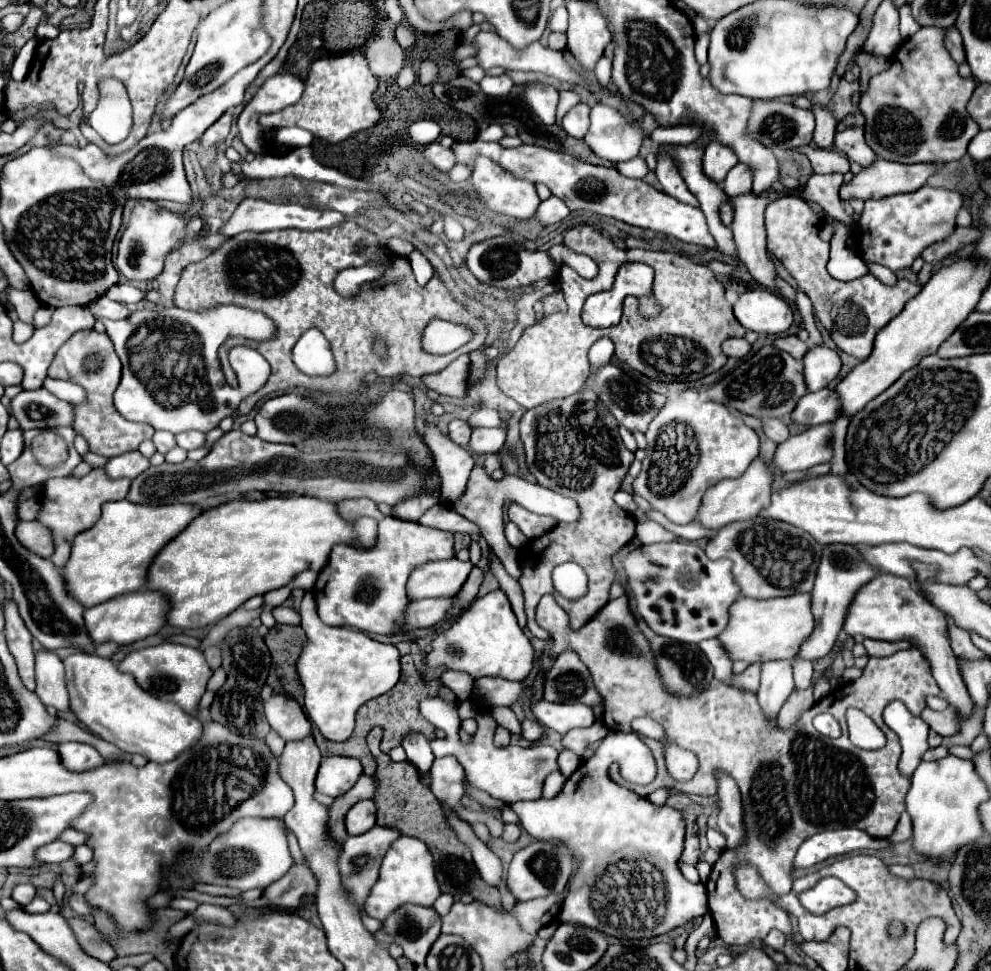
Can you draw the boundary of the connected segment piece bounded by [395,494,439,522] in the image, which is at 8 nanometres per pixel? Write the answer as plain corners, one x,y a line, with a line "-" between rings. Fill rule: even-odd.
425,494
425,496
419,496
419,498
413,498
413,500
407,500
407,502
401,502
395,506
395,516
401,518
401,520
411,520
411,522
417,522
423,512
431,506
435,506
439,502
439,494
437,496
431,496
431,494

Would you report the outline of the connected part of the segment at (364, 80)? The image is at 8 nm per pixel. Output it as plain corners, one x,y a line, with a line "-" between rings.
359,52
333,56
333,58
320,58
311,66
303,98
289,108
259,116
259,124
270,129
298,126
311,132
318,139
337,144
349,138
351,134
359,130
367,130
373,124
377,124
381,112
372,97
377,86
379,86
377,76
373,76
365,56

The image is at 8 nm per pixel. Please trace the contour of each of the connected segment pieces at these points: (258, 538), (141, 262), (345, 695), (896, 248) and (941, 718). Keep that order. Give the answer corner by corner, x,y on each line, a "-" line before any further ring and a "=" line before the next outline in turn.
287,494
263,500
231,500
205,510
157,554
147,576
147,588
163,592
171,600
171,610
167,614
169,626
185,630
205,628
229,616
249,598
287,586
295,574
303,570
321,572
335,544
373,548
377,544
377,522
373,518
357,518
353,522
345,520
337,512
335,502
319,500
315,496
=
139,200
139,206
133,210
129,228
125,230
125,234
119,240
119,252
117,252
117,264
115,264
115,268
127,280
149,282
149,280
153,280
153,278
157,278
161,274
165,256
173,248
177,248
187,234
195,236
195,234
201,232
201,228
203,228
203,224
201,224
199,218
185,220
181,216
175,216
169,210
159,208
151,200
=
307,592
301,600
301,628
305,630
307,642
303,644
303,652
297,660
297,674
305,690
305,710
309,708
307,716
311,722
321,730
321,734
331,742
345,742
355,726
355,712
361,704
365,704
371,698
377,698
385,692
389,692
397,680
399,680
399,650
393,644
381,644
377,640
371,640
365,632
351,630
351,628
333,628
319,620
313,594
=
923,186
917,192
867,200
857,222
855,240
865,262
877,262
893,272
909,268
913,260
933,242
947,238
955,228
955,214
963,206
963,198
955,190
=
929,706
921,712
921,718
929,724
931,730
935,730
941,736
953,736
959,732
959,722
955,718
955,712
951,708
945,708
941,712
933,712

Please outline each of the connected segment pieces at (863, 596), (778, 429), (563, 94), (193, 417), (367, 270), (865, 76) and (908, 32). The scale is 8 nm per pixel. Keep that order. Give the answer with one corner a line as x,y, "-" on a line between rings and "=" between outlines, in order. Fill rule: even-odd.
879,574
869,584
865,584
853,604
849,606
849,614
845,620
843,630
849,636
861,634
865,638
873,640
885,640
885,642
899,642
909,640
915,648
923,652
927,662
931,664
931,672
935,682
941,688
941,694
945,694
945,700
963,716
969,718
973,710
973,700
967,692
967,686
963,684
963,678
959,674
959,660
955,658
949,636
947,636
947,616
939,612
917,588
911,580
891,576
891,574
=
779,418
763,420
763,432
767,434
767,438
771,438
777,444
781,444
783,440
789,438
789,428
=
561,90
561,92
559,92
559,106
557,106
555,122
558,127
562,128
561,121
563,116
565,116
573,106
577,106
579,102
581,102
581,98
579,98
579,94
577,94
575,90
=
217,304
215,308
203,312
191,312
183,308
157,308
157,310
137,310
125,320
103,320
115,352
123,362
123,378
115,392
115,408
125,420
151,424
155,430
167,430
171,434
199,430
213,430
223,418
233,416
241,404
239,390
231,388
225,380
217,350
219,346
233,336
267,342
275,336
275,322
263,312
255,312
235,304
=
365,264
363,268
345,268
335,278
335,290
341,292
341,296
355,296
359,292
359,286
365,282
373,282
379,278
379,266
=
865,52
859,54
857,58
857,64
861,68
861,94
867,90
867,80
883,70
887,70
891,66
891,60
889,58
883,58
883,56
867,56
=
905,4
905,6
899,8
899,14
901,14
901,34
903,36
913,36
921,26
911,16
911,8

